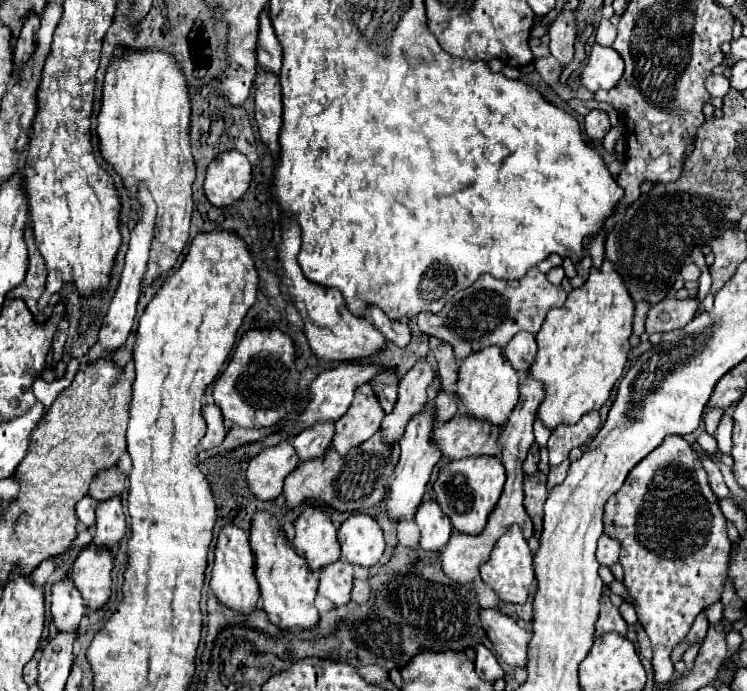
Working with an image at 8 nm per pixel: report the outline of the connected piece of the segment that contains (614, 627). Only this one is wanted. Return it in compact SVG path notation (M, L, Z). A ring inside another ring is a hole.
M603 596L603 600L601 600L601 612L599 612L599 618L595 624L597 636L601 636L605 632L619 632L619 634L627 632L627 622L619 614L619 608L613 606L607 596Z

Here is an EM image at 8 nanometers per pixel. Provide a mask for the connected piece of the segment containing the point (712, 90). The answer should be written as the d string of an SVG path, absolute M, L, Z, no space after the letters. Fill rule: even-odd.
M713 74L713 76L709 76L707 78L707 82L705 82L705 86L707 86L707 92L711 94L711 96L725 96L727 94L727 90L731 88L729 86L729 78L725 78L723 74Z

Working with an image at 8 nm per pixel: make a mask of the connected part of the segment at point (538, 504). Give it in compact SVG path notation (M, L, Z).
M543 472L527 476L525 480L525 510L533 520L537 538L541 536L541 530L543 530L543 504L547 500L545 482L547 482L547 476Z

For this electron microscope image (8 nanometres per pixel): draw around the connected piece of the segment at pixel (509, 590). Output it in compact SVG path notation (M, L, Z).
M509 526L507 532L497 540L495 548L491 550L491 556L487 562L481 564L481 580L491 586L499 598L503 602L511 602L511 604L525 604L527 594L529 594L529 586L535 580L535 572L533 572L533 554L527 546L527 540L521 534L519 526Z

